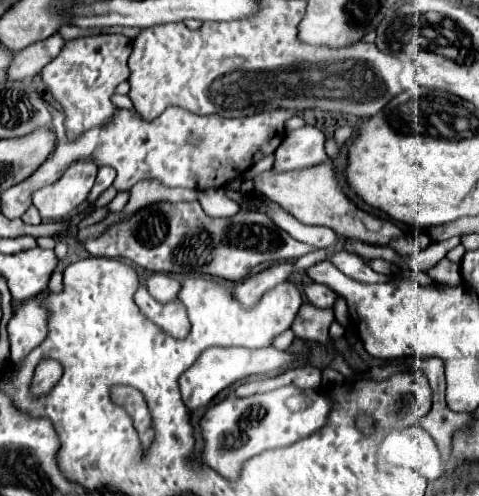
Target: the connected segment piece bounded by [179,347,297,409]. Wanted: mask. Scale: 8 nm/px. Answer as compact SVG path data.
M211 347L203 351L203 355L179 377L179 391L181 399L189 409L199 409L209 405L209 401L221 393L225 387L251 377L251 375L277 375L285 371L297 357L285 351L277 351L275 347L269 349L243 349L243 347Z

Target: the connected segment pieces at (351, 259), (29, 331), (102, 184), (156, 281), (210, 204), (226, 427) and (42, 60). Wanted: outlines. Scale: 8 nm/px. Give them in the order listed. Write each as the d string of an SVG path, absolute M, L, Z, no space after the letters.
M341 251L341 253L327 255L325 261L335 263L345 275L349 275L351 279L357 279L357 281L361 281L361 283L379 283L379 281L385 281L385 275L375 273L359 255Z
M37 295L35 299L23 303L7 325L11 361L17 365L47 337L47 311L41 307L41 299L43 297Z
M99 167L97 181L95 181L95 185L93 185L93 189L91 189L87 201L89 201L89 203L95 203L97 197L99 197L107 187L111 187L113 179L115 179L115 169L111 169L111 167Z
M151 273L147 277L147 289L157 301L169 303L169 301L179 299L177 295L181 291L181 281L171 275L165 275L165 273Z
M211 189L199 193L199 203L203 211L211 217L231 217L237 213L237 203L231 201L223 189Z
M281 387L271 393L261 393L253 397L239 399L235 395L223 399L217 405L211 405L199 421L203 449L201 463L217 471L225 479L237 479L241 465L267 449L287 447L315 431L319 431L329 415L329 401L317 391L301 391L297 387Z
M51 35L43 41L37 41L19 53L13 55L11 65L7 67L7 79L25 79L35 77L55 55L59 55L63 47L63 39L59 35Z

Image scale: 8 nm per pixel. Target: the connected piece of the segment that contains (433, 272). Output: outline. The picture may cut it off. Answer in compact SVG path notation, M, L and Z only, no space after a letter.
M443 257L435 267L431 267L431 269L427 271L427 275L429 275L431 279L435 279L435 281L441 281L441 283L451 286L457 286L461 283L460 264L449 261L447 257Z

